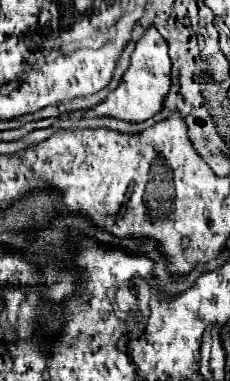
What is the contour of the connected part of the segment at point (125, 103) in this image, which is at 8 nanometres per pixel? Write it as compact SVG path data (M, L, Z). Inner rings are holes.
M149 26L145 30L145 34L139 38L139 42L135 44L135 50L131 54L131 64L129 64L125 76L121 78L119 86L113 92L109 92L101 104L97 104L91 110L77 112L77 114L81 114L81 116L115 116L115 118L123 118L129 122L143 122L143 120L151 118L157 110L161 110L163 98L171 86L169 74L171 74L171 60L167 54L167 42L155 26Z

